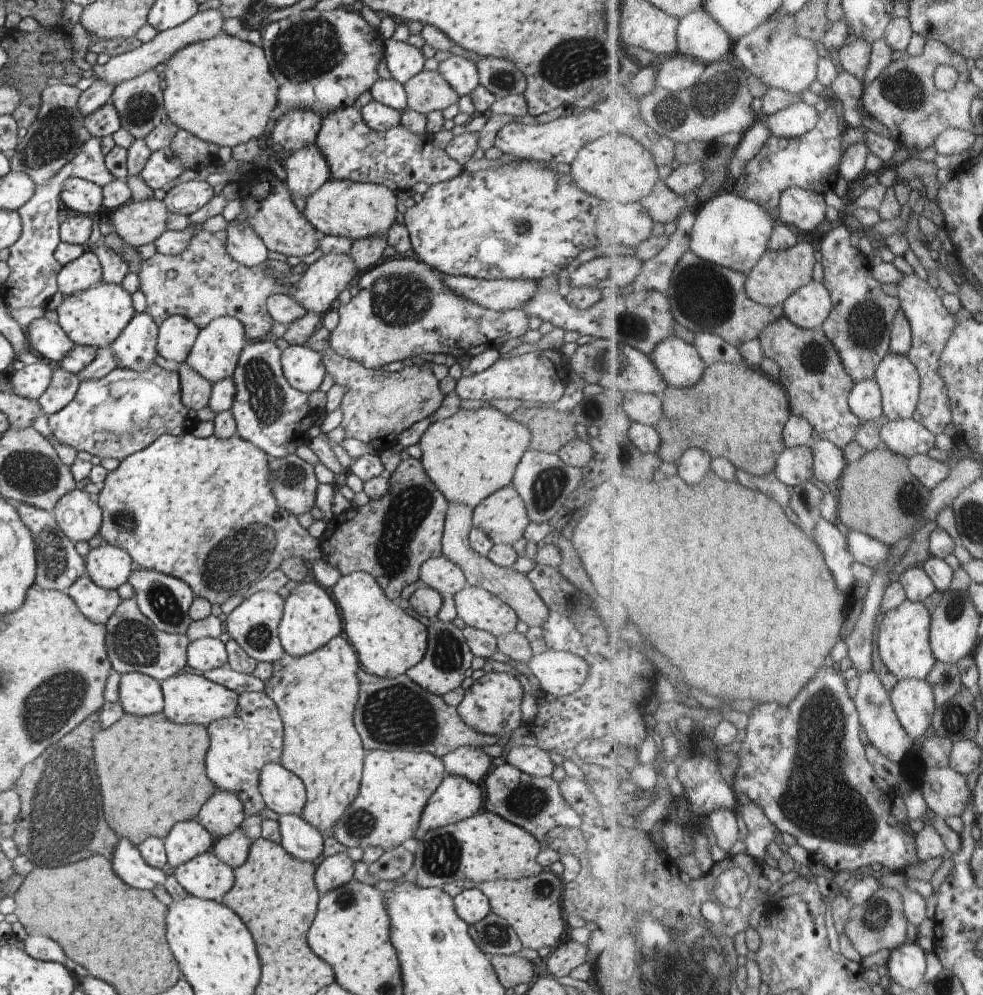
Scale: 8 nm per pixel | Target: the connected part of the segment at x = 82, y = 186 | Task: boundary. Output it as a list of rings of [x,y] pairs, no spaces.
[[[74,177],[64,181],[60,198],[63,206],[96,218],[103,205],[103,188],[92,181]]]

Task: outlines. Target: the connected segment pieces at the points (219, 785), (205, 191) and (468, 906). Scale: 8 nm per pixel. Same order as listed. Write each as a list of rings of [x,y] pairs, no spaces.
[[[264,691],[240,693],[237,709],[228,718],[211,722],[207,726],[207,733],[209,747],[205,756],[205,767],[208,778],[216,786],[216,790],[230,791],[238,795],[243,802],[246,817],[257,815],[265,807],[258,788],[259,772],[265,764],[279,763],[283,749],[283,722],[276,703]]]
[[[191,180],[174,186],[164,196],[170,213],[190,216],[214,196],[213,186],[206,181]]]
[[[476,886],[459,892],[453,903],[457,915],[468,924],[475,925],[491,911],[488,897]]]

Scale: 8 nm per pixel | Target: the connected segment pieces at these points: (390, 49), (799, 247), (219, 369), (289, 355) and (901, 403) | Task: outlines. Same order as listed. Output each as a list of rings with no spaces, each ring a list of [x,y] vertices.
[[[385,39],[384,60],[394,79],[404,84],[413,76],[424,70],[426,58],[423,50],[410,44],[410,42]]]
[[[802,242],[789,249],[770,248],[758,266],[749,273],[747,282],[749,295],[754,300],[771,307],[784,305],[795,292],[815,280],[818,263],[818,250],[816,245],[810,242]]]
[[[223,316],[212,319],[206,328],[199,329],[194,346],[186,361],[211,383],[232,377],[242,349],[248,344],[244,324],[235,317]]]
[[[290,345],[282,351],[281,367],[294,388],[310,394],[318,390],[327,373],[320,352],[305,345]]]
[[[894,350],[882,361],[877,381],[882,385],[885,409],[892,420],[911,419],[921,403],[921,370],[911,356]]]

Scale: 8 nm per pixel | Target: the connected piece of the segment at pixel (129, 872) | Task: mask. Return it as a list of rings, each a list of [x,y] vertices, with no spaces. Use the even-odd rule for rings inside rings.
[[[119,837],[110,862],[112,870],[135,889],[153,892],[157,886],[163,886],[167,877],[162,869],[146,864],[140,851],[126,837]]]

